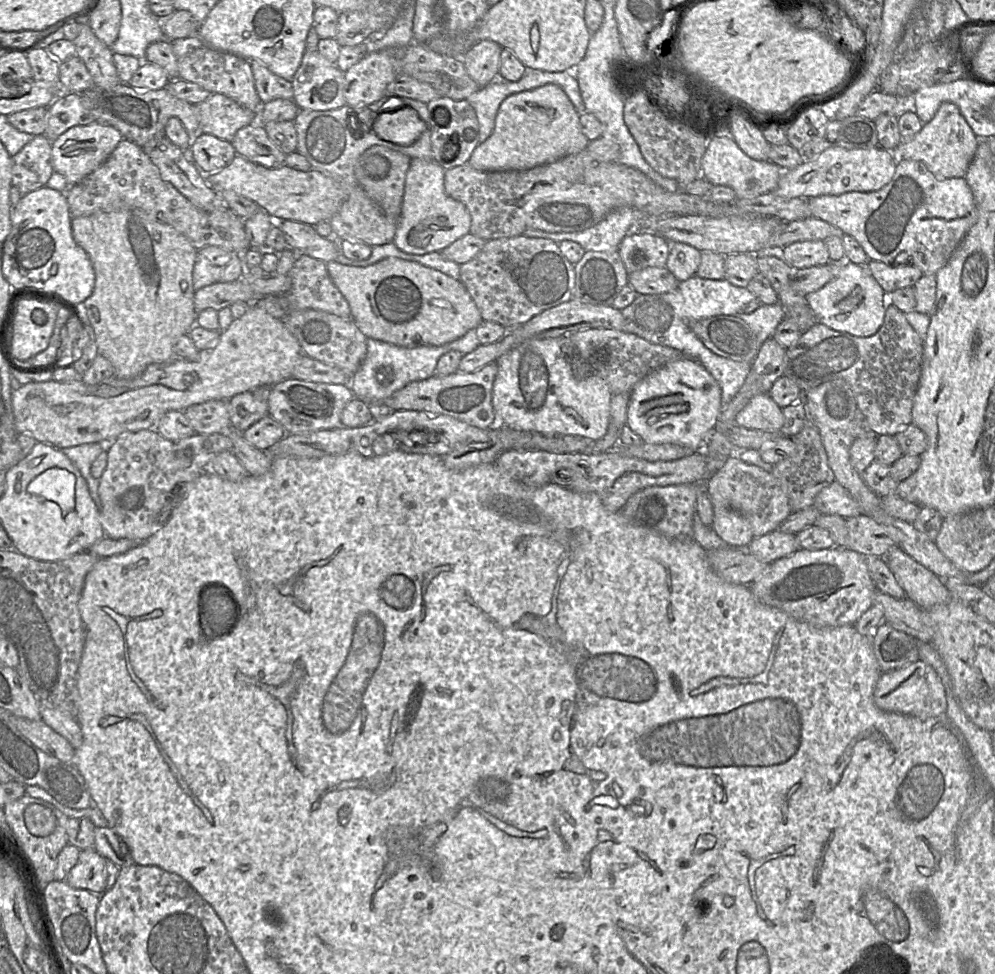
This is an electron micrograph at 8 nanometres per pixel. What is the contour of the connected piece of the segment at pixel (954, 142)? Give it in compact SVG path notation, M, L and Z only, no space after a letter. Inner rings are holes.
M943 102L934 118L910 140L902 140L892 151L896 159L909 159L921 162L938 178L962 178L972 162L979 144L979 138L961 114L959 108L951 102Z

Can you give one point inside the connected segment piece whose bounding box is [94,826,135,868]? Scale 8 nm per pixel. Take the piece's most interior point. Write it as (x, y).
(108, 843)

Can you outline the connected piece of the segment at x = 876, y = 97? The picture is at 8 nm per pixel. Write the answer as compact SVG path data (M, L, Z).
M881 90L871 92L858 106L855 115L874 121L881 114L893 114L896 117L905 113L907 99L889 95Z

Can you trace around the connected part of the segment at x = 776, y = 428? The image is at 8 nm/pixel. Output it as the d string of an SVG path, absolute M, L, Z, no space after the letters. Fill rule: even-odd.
M766 393L751 398L736 415L735 423L747 429L779 433L784 424L784 416L782 408Z

